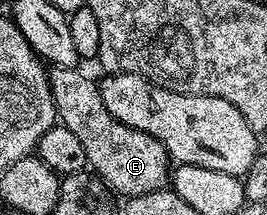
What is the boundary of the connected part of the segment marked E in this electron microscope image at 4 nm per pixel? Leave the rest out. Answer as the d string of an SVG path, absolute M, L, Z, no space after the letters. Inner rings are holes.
M53 67L48 70L48 83L51 85L52 100L55 101L57 120L70 129L70 133L78 136L78 141L86 152L88 167L93 174L99 176L107 186L115 193L123 197L132 198L146 193L165 190L170 183L170 156L168 150L158 141L158 137L150 137L138 129L131 129L116 118L111 117L110 111L102 105L102 97L99 84L94 78L90 79L86 74L80 72L79 68Z

